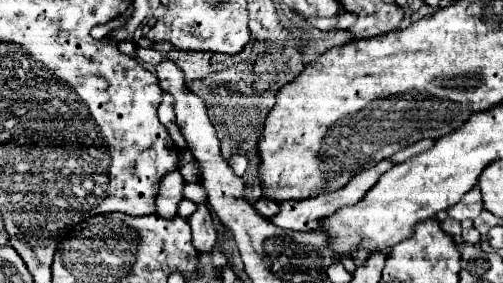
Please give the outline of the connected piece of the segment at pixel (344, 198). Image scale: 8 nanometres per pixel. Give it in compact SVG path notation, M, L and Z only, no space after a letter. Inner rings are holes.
M376 164L376 166L366 168L366 170L362 170L360 174L356 174L356 176L354 176L344 188L340 188L340 190L326 192L326 194L318 194L316 198L306 198L306 200L286 200L286 202L280 202L280 212L278 212L274 218L270 218L270 222L274 222L274 226L278 226L278 228L286 228L286 230L294 230L294 232L320 230L320 220L322 220L322 218L330 218L330 216L334 216L340 208L358 204L358 202L366 196L366 192L378 182L380 176L382 176L380 164Z

